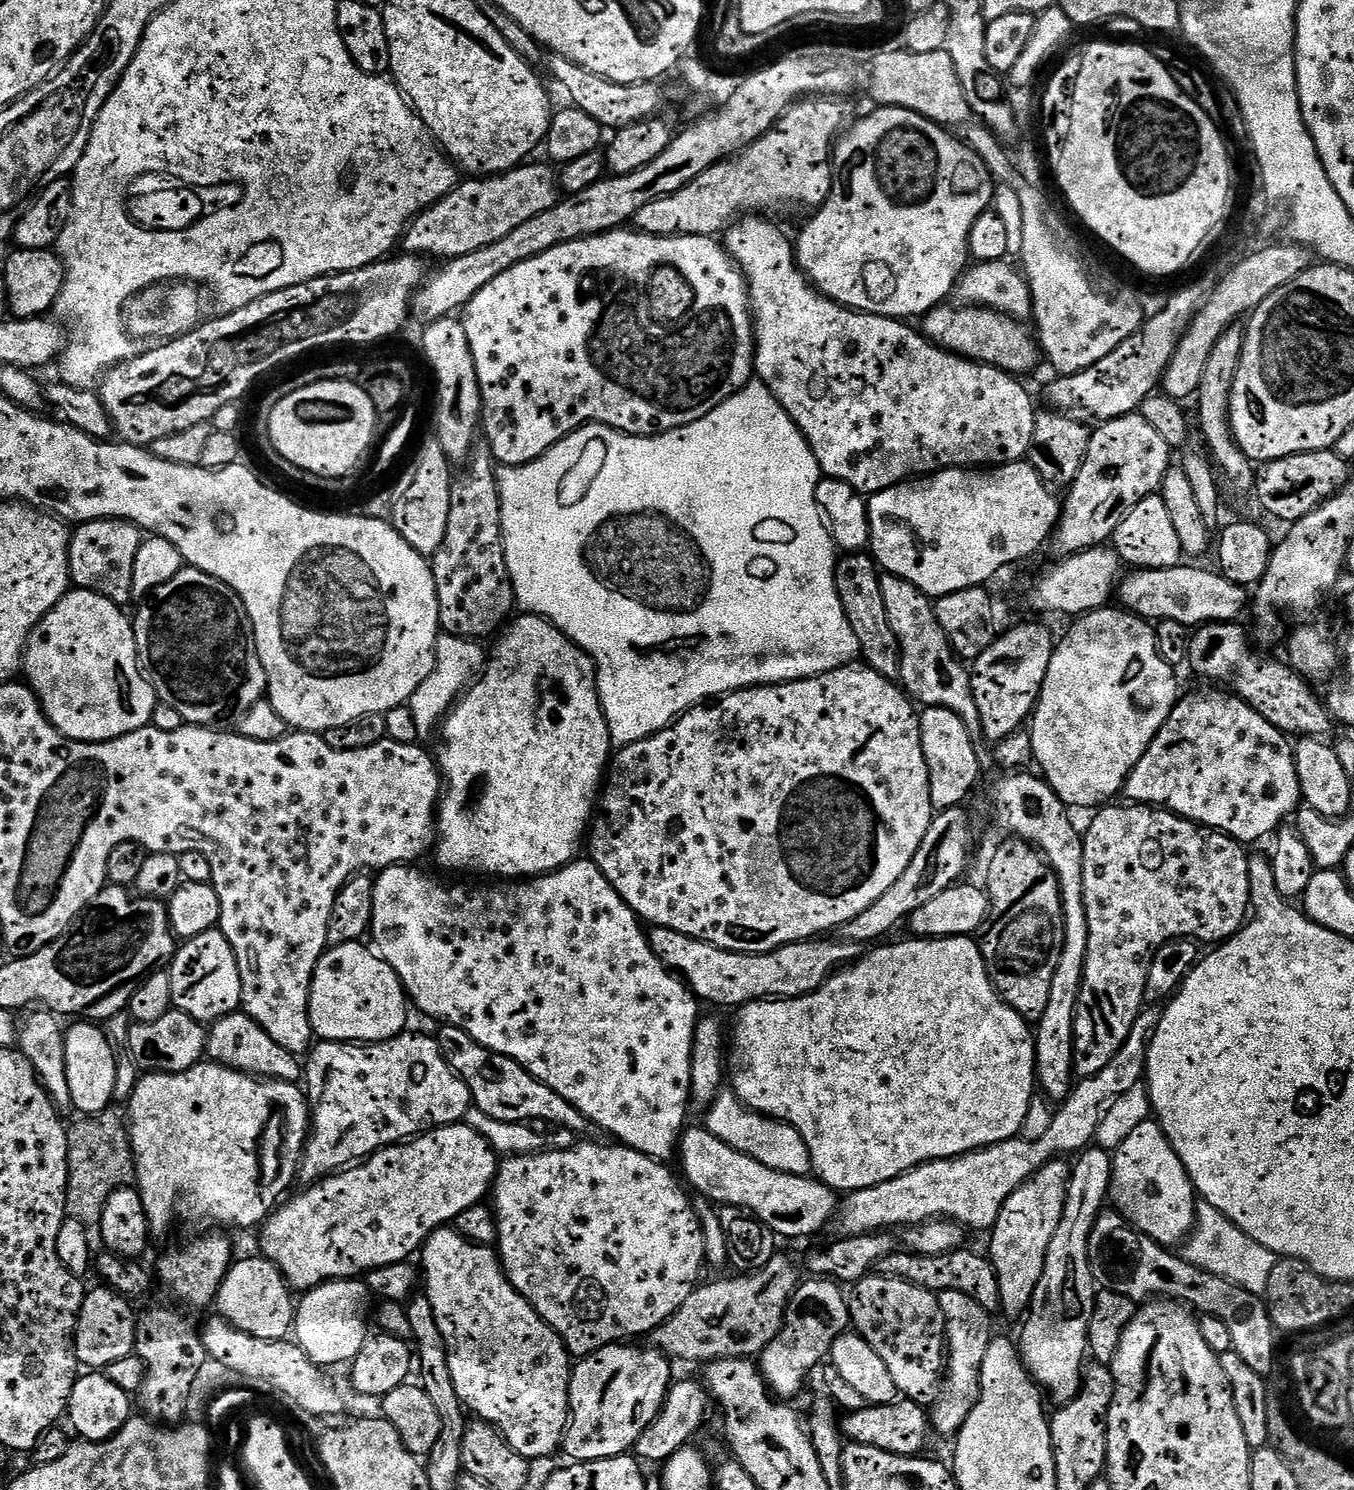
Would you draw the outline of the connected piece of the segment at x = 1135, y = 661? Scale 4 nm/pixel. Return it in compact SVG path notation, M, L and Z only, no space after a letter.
M1109 606L1090 612L1075 621L1064 637L1053 647L1050 666L1042 682L1040 699L1030 717L1032 754L1043 779L1069 809L1099 809L1111 796L1120 796L1124 781L1146 754L1150 742L1162 730L1175 706L1176 672L1167 664L1156 645L1156 634L1149 621L1133 616L1127 610Z

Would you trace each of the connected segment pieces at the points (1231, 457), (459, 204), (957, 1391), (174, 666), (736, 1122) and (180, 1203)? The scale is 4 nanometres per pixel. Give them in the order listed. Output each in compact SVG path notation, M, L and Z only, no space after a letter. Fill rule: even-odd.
M1240 322L1229 326L1226 334L1222 334L1222 338L1218 338L1214 350L1210 350L1210 359L1206 361L1206 370L1202 370L1200 391L1194 397L1194 405L1196 404L1196 416L1200 419L1200 432L1204 435L1205 442L1208 443L1206 450L1213 465L1218 469L1223 483L1227 487L1229 484L1236 492L1251 493L1256 486L1257 469L1254 467L1254 461L1238 446L1230 422L1232 387L1234 378L1238 374L1238 366L1242 362L1242 350L1245 342L1246 328Z
M525 162L499 176L468 178L465 184L464 181L457 183L452 191L408 225L402 237L403 251L454 260L457 256L474 254L474 250L482 250L486 245L498 242L498 238L506 238L506 234L518 230L522 222L530 222L530 218L542 214L542 210L550 210L558 199L557 173L551 172L547 163L532 163Z
M958 1290L939 1293L940 1306L944 1310L944 1331L946 1333L946 1383L935 1397L936 1405L930 1408L930 1424L940 1436L955 1437L964 1427L966 1418L980 1396L980 1367L982 1358L994 1338L993 1317L974 1298L958 1294ZM948 1380L948 1385L947 1384ZM944 1392L944 1393L943 1393Z
M186 566L181 572L174 574L174 578L170 578L170 582L158 586L158 590L154 590L151 596L147 597L141 604L144 605L137 610L136 616L134 612L134 619L132 620L132 629L136 635L136 649L140 659L140 670L148 677L150 686L156 692L157 701L166 706L174 706L174 710L178 710L178 714L182 714L185 725L224 726L227 725L224 724L227 720L233 719L232 721L235 721L237 718L246 715L257 702L265 699L268 690L268 679L266 678L266 670L258 658L256 639L252 633L252 623L242 598L229 584L222 583L218 578L214 578L202 570Z
M721 1091L718 1099L707 1109L706 1116L708 1131L714 1133L722 1142L726 1142L726 1146L779 1172L795 1176L808 1176L812 1172L812 1159L798 1130L782 1123L781 1120L773 1120L770 1116L761 1116L760 1113L753 1112L737 1098L735 1092Z
M201 1062L185 1072L154 1072L141 1075L126 1106L128 1106L126 1116L130 1121L132 1155L136 1157L134 1184L142 1198L142 1206L146 1206L148 1226L153 1237L164 1236L171 1230L172 1215L189 1216L192 1220L209 1220L212 1226L223 1226L225 1229L232 1227L254 1227L253 1229L255 1229L257 1226L263 1225L264 1221L276 1211L278 1201L281 1199L279 1196L292 1183L294 1185L297 1183L300 1162L304 1158L304 1146L310 1135L310 1105L307 1095L302 1091L299 1083L286 1084L281 1080L247 1076L244 1072L236 1071L235 1068L225 1068L223 1064Z

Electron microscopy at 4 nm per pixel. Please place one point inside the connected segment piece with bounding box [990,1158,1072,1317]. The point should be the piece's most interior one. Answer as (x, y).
(1021, 1238)

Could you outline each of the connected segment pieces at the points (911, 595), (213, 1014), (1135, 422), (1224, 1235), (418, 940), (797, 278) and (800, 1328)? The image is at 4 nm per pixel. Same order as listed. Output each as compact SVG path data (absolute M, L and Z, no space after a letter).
M881 575L880 589L882 590L882 599L886 602L886 618L890 618L890 626L898 638L898 646L900 647L899 683L902 685L903 691L917 705L924 708L945 708L954 714L958 714L958 718L962 718L962 723L965 724L966 730L970 730L972 740L976 743L976 753L981 765L988 766L988 763L993 763L993 753L990 751L989 745L985 743L982 722L978 714L978 702L974 702L969 669L965 667L960 657L952 651L950 642L936 617L933 601L923 592L918 591L910 582L906 582L897 576Z
M218 930L183 941L172 957L168 977L173 1009L190 1014L190 1018L215 1022L241 1007L242 978L238 970L238 958L234 958L230 942Z
M1139 414L1123 416L1117 420L1106 420L1099 425L1100 429L1092 432L1092 441L1086 450L1086 458L1082 462L1082 470L1078 470L1078 478L1067 489L1062 500L1062 515L1058 531L1051 541L1050 548L1057 553L1057 557L1074 556L1085 548L1098 548L1107 545L1118 526L1138 506L1138 502L1147 496L1157 495L1166 478L1168 469L1173 467L1174 450L1156 433L1154 426L1146 422Z
M1203 1202L1197 1203L1196 1226L1183 1245L1182 1252L1194 1266L1210 1274L1218 1274L1259 1297L1267 1293L1270 1274L1274 1274L1274 1266L1278 1259L1275 1252L1266 1250L1266 1246L1254 1242L1254 1238L1250 1238L1250 1234L1246 1234L1237 1224L1230 1222L1230 1218L1223 1216L1214 1206Z
M577 858L572 863L567 864L564 868L559 868L557 872L550 872L547 876L538 876L535 878L524 878L519 882L488 882L485 888L471 888L468 884L443 884L440 880L435 880L432 876L427 876L424 872L419 872L416 866L397 866L394 868L383 869L375 877L372 885L372 893L374 894L374 914L372 915L372 927L370 929L370 940L374 945L375 951L382 959L387 960L388 964L400 976L400 983L403 984L405 993L413 1005L416 1004L428 1016L433 1016L436 1020L444 1020L445 1025L461 1028L466 1034L470 1034L470 1038L474 1038L474 1042L478 1042L482 1046L486 1046L492 1052L497 1052L503 1056L508 1056L512 1060L517 1060L531 1076L538 1078L546 1086L550 1086L550 1090L554 1090L554 1094L562 1094L562 1098L566 1098L566 1102L570 1102L570 1106L574 1106L580 1113L586 1117L589 1125L601 1128L604 1132L609 1132L623 1147L632 1148L636 1152L646 1154L651 1160L659 1160L668 1162L677 1155L680 1147L680 1137L686 1131L686 1123L684 1119L688 1116L688 1108L690 1109L690 1097L692 1094L692 1047L694 1046L694 1030L698 1013L696 1013L696 1004L698 1000L690 991L687 983L683 979L677 978L666 967L663 960L658 959L654 954L654 950L650 946L645 929L642 927L642 921L637 916L636 911L625 902L618 890L614 890L614 886L610 886L610 882L588 858Z
M748 214L737 219L732 227L723 233L722 243L729 256L736 261L744 279L748 281L748 298L754 321L754 372L763 384L778 398L778 402L790 414L790 418L798 426L798 430L806 438L814 458L818 458L821 473L848 483L861 494L881 492L895 484L906 480L930 476L945 468L983 468L999 466L1023 461L1028 455L1034 426L1036 425L1037 405L1032 405L1032 396L1023 388L1017 377L1010 376L989 364L981 364L974 360L965 360L945 348L938 348L932 341L927 340L919 331L911 327L911 323L903 320L892 320L888 316L875 316L869 312L856 312L852 308L844 308L835 304L810 283L807 276L800 270L794 255L794 244L787 240L774 225L771 219L761 218L756 214Z
M805 1279L788 1304L788 1315L784 1318L782 1330L774 1342L770 1342L770 1346L766 1346L766 1350L760 1353L758 1367L771 1391L781 1401L795 1401L794 1398L803 1390L808 1375L829 1359L834 1342L841 1334L849 1331L850 1300L843 1290L845 1289L833 1279Z

